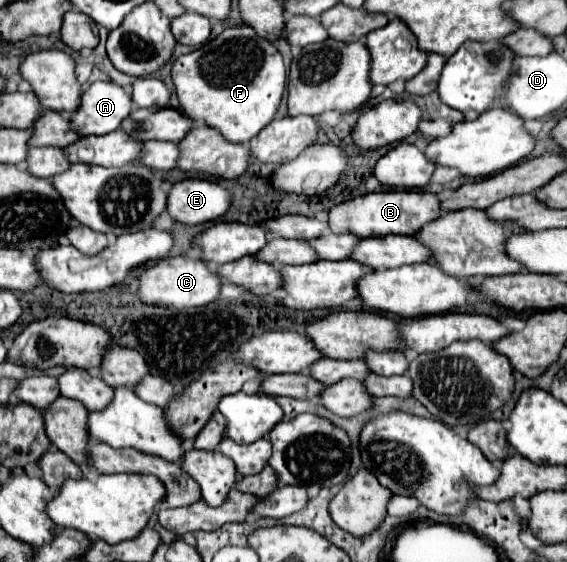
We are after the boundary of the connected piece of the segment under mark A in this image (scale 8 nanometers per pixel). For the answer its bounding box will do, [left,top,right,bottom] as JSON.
[72,82,136,136]

